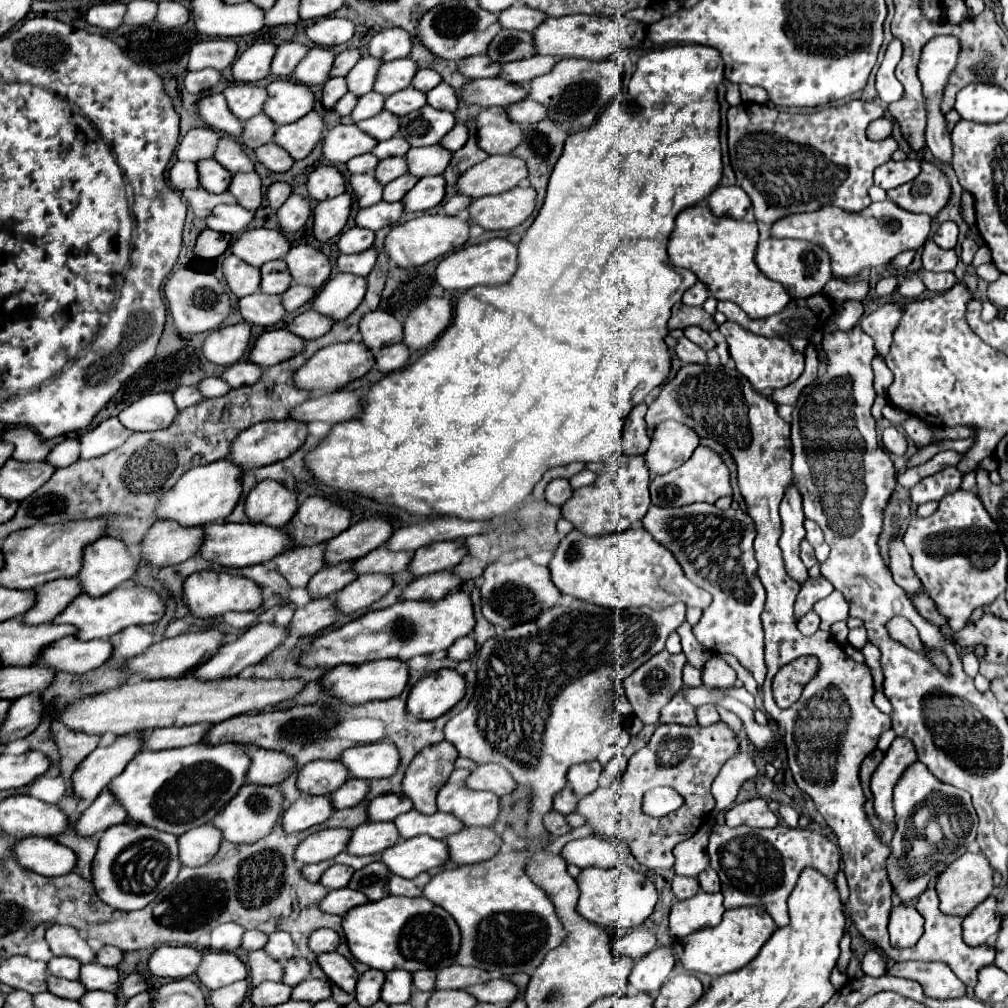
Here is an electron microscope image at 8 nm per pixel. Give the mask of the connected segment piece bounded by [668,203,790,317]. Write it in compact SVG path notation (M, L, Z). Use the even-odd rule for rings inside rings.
M692 205L676 217L676 229L668 241L668 255L676 267L690 269L700 281L704 281L710 293L720 301L738 303L750 317L770 317L780 313L790 295L786 289L762 275L754 263L758 245L756 223L736 221L730 217L716 217L708 205Z

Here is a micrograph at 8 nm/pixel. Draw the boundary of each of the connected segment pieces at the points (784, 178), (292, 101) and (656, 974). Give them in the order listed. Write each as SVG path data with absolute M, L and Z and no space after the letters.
M850 101L842 107L830 107L814 113L784 113L768 105L740 103L730 107L728 113L728 151L732 169L736 173L736 185L740 185L752 199L752 209L756 221L774 223L792 213L816 211L826 205L840 207L844 211L858 213L872 201L868 189L872 187L872 173L876 167L890 161L892 153L898 149L894 137L882 139L888 147L880 149L880 141L870 141L866 137L866 127L884 117L884 107L870 101Z
M280 79L280 81L270 83L266 87L266 91L268 91L268 99L266 99L262 111L276 125L294 123L294 121L298 121L300 117L304 117L306 113L312 111L314 95L302 83Z
M658 947L652 953L644 955L634 967L628 977L628 985L636 991L644 991L654 995L670 971L674 969L674 957L668 947Z

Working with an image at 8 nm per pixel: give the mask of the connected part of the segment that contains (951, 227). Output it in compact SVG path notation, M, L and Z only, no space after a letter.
M944 221L938 231L932 235L934 243L942 249L954 249L958 241L958 225L954 221Z

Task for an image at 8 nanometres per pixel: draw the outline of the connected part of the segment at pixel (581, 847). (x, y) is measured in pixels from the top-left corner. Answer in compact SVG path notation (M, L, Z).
M588 835L584 839L566 843L560 855L566 859L566 863L572 863L580 869L618 865L618 855L614 845L604 837L596 837L596 835Z

